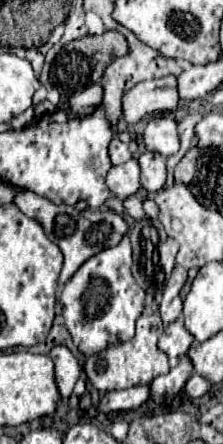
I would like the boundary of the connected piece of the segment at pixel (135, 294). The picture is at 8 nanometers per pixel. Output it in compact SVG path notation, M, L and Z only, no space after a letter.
M125 236L117 246L89 258L61 290L65 326L73 344L83 354L95 354L113 342L129 340L135 334L135 320L143 310L143 288L131 274L131 244Z

